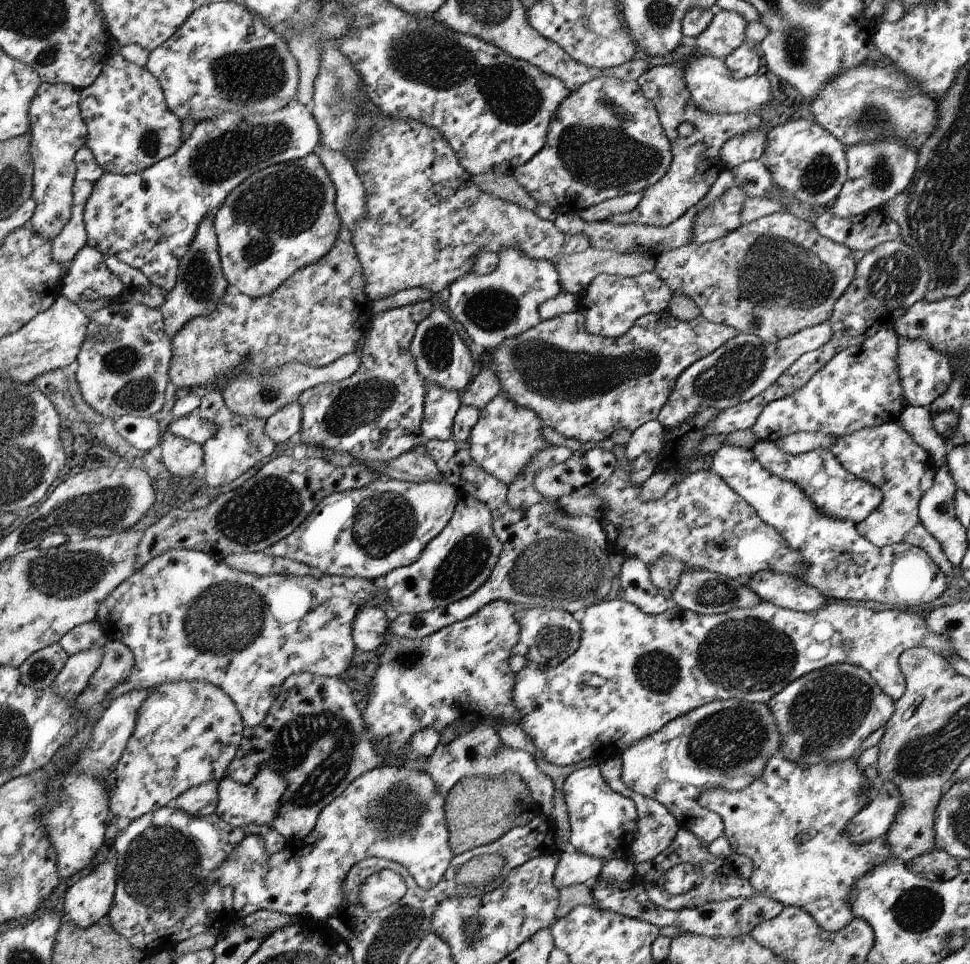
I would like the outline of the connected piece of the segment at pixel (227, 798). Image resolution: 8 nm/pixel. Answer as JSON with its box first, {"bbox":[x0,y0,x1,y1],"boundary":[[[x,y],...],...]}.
{"bbox":[213,767,286,828],"boundary":[[[269,767],[261,768],[253,780],[244,785],[225,776],[217,785],[217,802],[213,813],[223,822],[235,828],[250,824],[265,825],[272,828],[272,822],[281,813],[286,788],[285,777]]]}

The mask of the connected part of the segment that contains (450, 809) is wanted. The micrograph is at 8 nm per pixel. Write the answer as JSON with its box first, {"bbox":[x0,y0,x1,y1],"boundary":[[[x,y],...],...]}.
{"bbox":[444,772,540,853],"boundary":[[[504,772],[498,777],[469,775],[461,777],[444,798],[444,817],[452,853],[486,845],[500,839],[511,827],[522,827],[540,814],[538,804],[531,798],[531,790],[514,772]]]}

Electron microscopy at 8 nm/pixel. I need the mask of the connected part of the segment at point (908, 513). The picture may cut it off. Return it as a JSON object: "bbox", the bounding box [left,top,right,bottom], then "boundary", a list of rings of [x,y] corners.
{"bbox":[775,422,952,576],"boundary":[[[896,422],[883,423],[871,428],[862,428],[842,437],[832,437],[820,432],[788,434],[778,438],[775,444],[788,455],[805,454],[809,450],[823,449],[831,454],[852,475],[871,483],[882,494],[881,504],[865,520],[855,524],[864,539],[876,547],[895,543],[907,543],[926,551],[946,576],[951,573],[952,564],[918,517],[918,502],[923,493],[934,485],[936,466],[934,460]]]}

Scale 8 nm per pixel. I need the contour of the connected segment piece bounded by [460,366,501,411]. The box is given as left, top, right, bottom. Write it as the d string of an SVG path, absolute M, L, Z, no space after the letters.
M487 366L480 368L467 390L461 392L461 405L481 410L494 396L501 394L499 379Z

